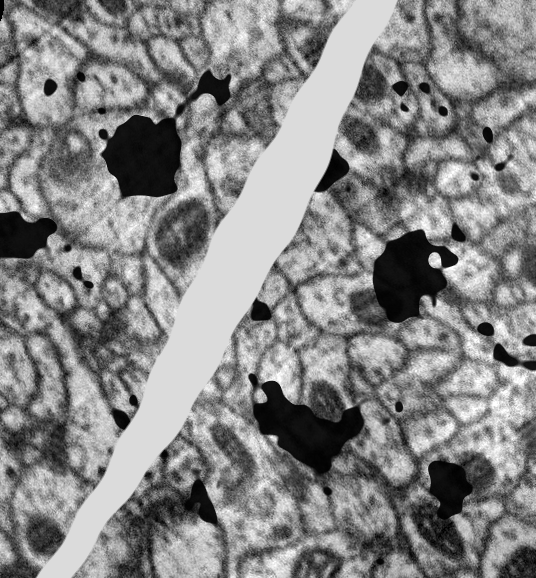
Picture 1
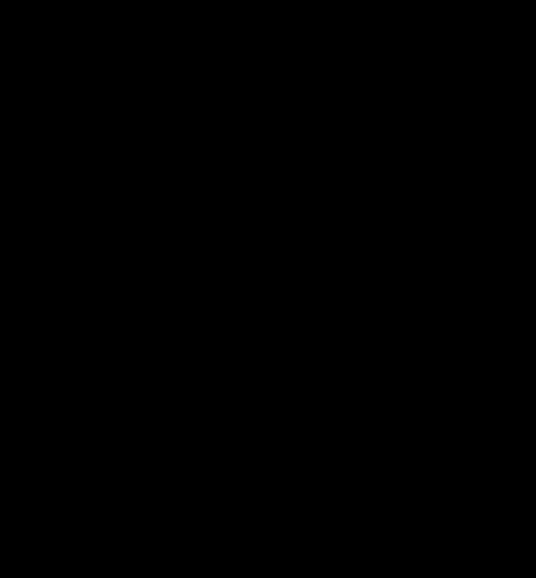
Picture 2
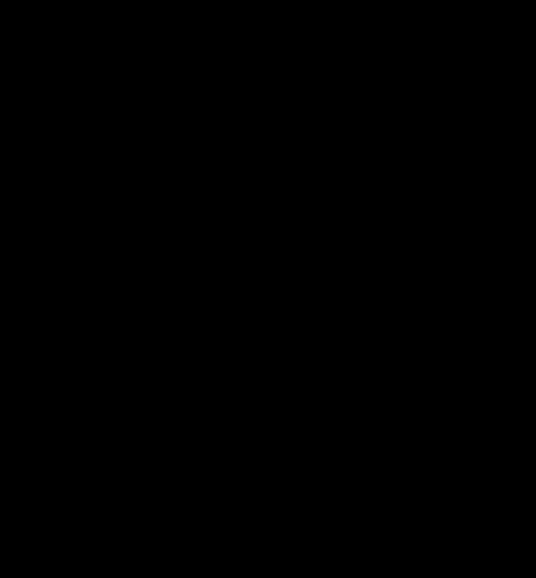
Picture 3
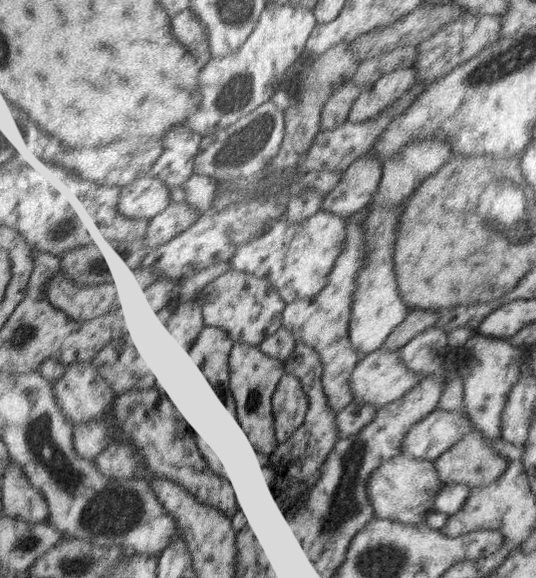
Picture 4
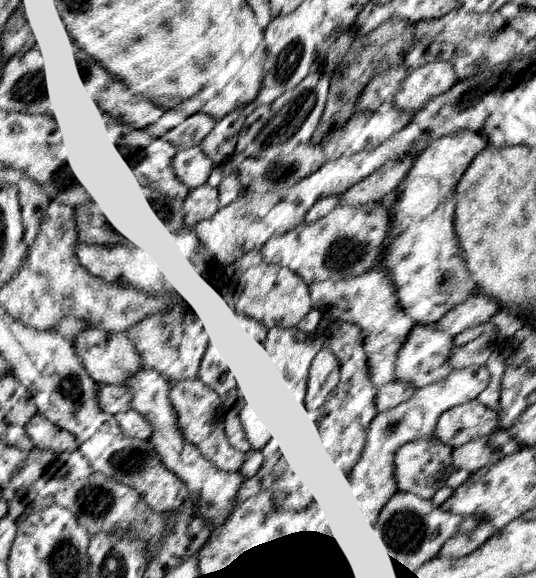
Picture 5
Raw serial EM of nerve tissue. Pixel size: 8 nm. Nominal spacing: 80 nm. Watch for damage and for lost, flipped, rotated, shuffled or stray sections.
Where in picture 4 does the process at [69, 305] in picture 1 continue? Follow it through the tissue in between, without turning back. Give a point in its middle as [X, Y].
[505, 322]

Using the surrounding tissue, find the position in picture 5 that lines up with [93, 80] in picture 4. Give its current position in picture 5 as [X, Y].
[182, 38]

